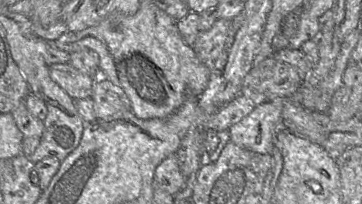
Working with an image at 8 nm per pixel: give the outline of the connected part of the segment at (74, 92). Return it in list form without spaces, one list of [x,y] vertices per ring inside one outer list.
[[[69,63],[49,66],[51,79],[73,100],[91,98],[96,78],[80,72]]]

